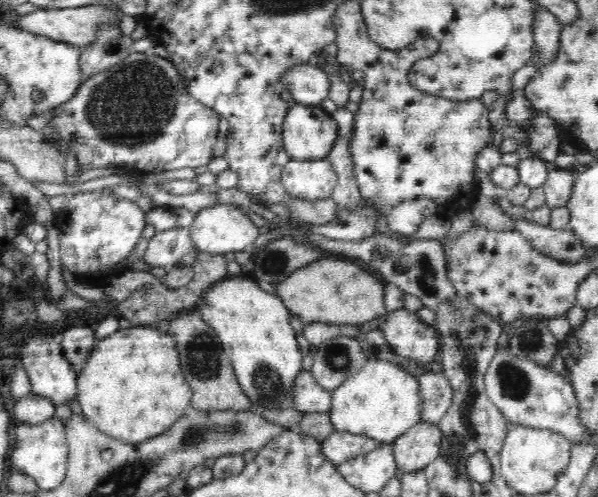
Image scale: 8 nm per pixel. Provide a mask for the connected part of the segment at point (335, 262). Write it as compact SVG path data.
M335 256L323 258L297 269L276 284L276 294L304 324L347 324L358 327L388 314L384 303L384 282L375 274L349 259Z

